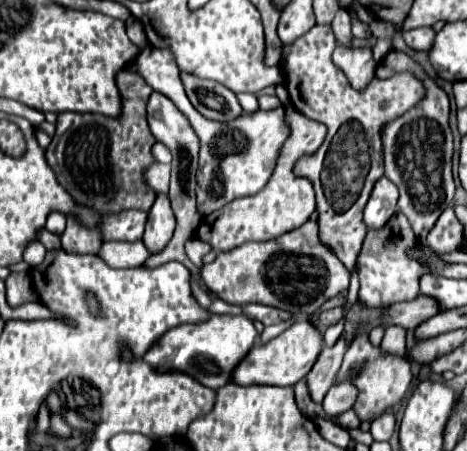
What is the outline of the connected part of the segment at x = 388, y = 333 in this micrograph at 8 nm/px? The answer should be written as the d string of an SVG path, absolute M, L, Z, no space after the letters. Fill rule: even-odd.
M389 327L385 329L385 337L381 343L381 349L385 351L395 351L395 353L405 353L405 329L401 327Z

